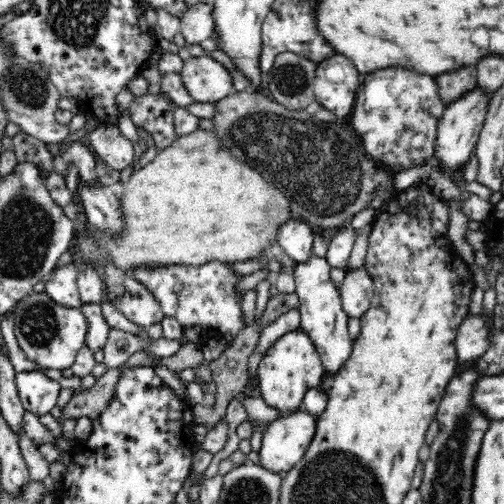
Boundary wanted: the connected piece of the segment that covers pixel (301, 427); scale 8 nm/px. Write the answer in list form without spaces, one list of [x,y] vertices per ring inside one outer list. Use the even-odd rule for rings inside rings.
[[[302,410],[281,416],[265,425],[261,446],[257,452],[259,465],[265,470],[270,470],[278,475],[282,472],[290,472],[298,464],[298,461],[302,460],[310,441],[314,438],[314,432],[316,432],[315,417],[311,413]]]

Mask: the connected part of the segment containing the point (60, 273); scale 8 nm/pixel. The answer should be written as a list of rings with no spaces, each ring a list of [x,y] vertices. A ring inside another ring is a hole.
[[[71,263],[54,270],[45,280],[46,295],[62,307],[78,309],[80,295],[78,294],[77,274],[78,269]]]

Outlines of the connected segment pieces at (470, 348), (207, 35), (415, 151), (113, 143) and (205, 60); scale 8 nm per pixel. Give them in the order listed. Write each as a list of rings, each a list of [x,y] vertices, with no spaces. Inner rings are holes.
[[[469,314],[458,327],[454,340],[458,362],[468,362],[482,356],[488,350],[488,324],[481,315]]]
[[[198,2],[191,6],[182,16],[180,30],[186,39],[187,47],[199,44],[204,40],[212,38],[214,31],[212,4]]]
[[[386,68],[374,74],[366,74],[364,82],[356,92],[353,112],[350,114],[352,116],[350,116],[350,124],[362,140],[366,156],[386,171],[398,169],[396,172],[400,172],[432,161],[437,127],[445,108],[446,105],[442,103],[441,96],[438,95],[436,78],[426,73],[412,72],[412,69]]]
[[[102,122],[96,130],[89,133],[88,140],[97,160],[116,170],[124,170],[135,160],[132,141],[124,137],[114,124]]]
[[[206,55],[200,56],[199,58],[190,56],[183,62],[179,75],[182,77],[182,85],[186,87],[188,95],[190,95],[196,103],[217,103],[219,100],[228,97],[228,94],[232,92],[232,73],[230,73],[222,63],[216,62],[216,60]]]

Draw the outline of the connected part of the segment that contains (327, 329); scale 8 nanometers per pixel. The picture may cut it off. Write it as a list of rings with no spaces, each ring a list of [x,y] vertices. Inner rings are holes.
[[[313,255],[307,262],[294,268],[295,293],[299,296],[300,324],[313,341],[321,356],[325,372],[334,374],[348,360],[352,352],[352,340],[348,334],[348,318],[342,306],[339,290],[330,277],[331,265],[325,257]]]

